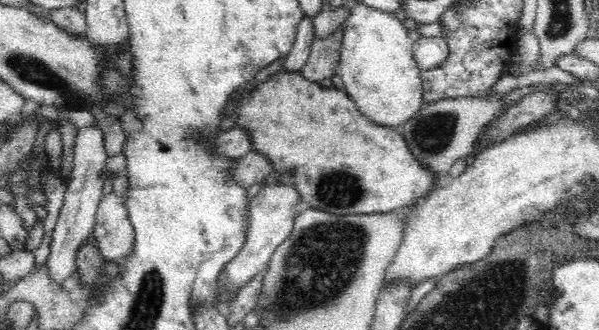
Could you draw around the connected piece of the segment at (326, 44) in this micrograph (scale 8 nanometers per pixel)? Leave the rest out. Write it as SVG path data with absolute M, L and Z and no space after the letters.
M344 22L325 39L314 37L312 49L306 65L302 68L304 78L313 82L330 79L339 66L341 35L344 30Z

